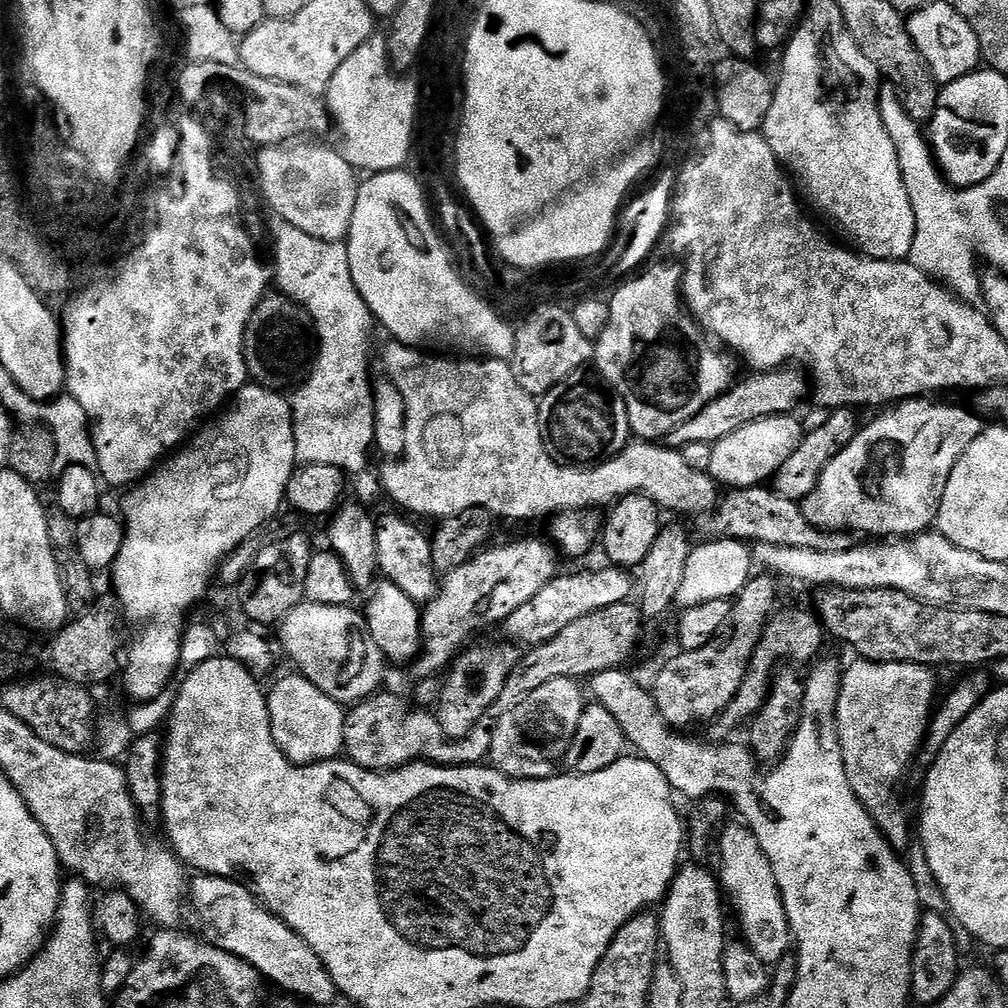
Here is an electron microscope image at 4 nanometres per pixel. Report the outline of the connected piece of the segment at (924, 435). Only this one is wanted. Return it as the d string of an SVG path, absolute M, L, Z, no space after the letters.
M913 398L897 403L885 411L888 413L884 416L884 432L888 435L888 444L892 448L879 448L876 444L860 445L861 441L859 439L851 440L828 463L826 470L822 470L822 478L818 478L818 486L814 486L812 493L803 500L802 507L806 514L806 522L814 522L814 526L824 529L825 532L847 532L849 534L865 532L868 535L865 537L868 538L907 538L909 536L918 536L921 532L929 531L935 525L938 518L938 510L942 506L942 494L946 494L946 482L950 482L950 470L954 470L958 458L962 458L962 454L966 454L970 442L974 442L974 438L978 438L978 434L982 434L986 427L985 421L971 407L968 409L963 408L960 404L935 404L932 400L935 399Z

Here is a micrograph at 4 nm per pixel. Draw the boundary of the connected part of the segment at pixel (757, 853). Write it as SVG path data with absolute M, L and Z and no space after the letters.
M728 826L720 833L718 879L730 904L732 899L732 904L736 907L736 916L744 927L743 943L747 944L754 954L758 954L758 958L765 966L775 966L789 955L788 947L793 947L792 928L788 924L784 899L780 897L774 870L758 838L748 827L739 827Z

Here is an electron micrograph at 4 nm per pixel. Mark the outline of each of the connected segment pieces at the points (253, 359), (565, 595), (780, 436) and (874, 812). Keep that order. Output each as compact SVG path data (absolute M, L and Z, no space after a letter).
M273 294L265 295L264 299L260 301L258 307L254 310L254 314L250 318L250 322L248 323L248 329L246 330L246 334L244 335L244 357L246 358L246 366L248 367L248 375L251 377L255 383L259 384L262 388L270 388L274 392L283 393L285 391L284 388L288 388L287 390L295 389L297 386L304 383L305 380L308 379L308 375L312 372L312 366L316 363L316 354L318 351L318 337L316 335L316 329L312 323L312 315L306 311L303 306L300 304L295 304L290 297L283 294L275 294L276 296L272 296Z
M607 567L576 574L558 574L530 602L516 610L504 622L502 630L505 630L510 636L508 638L515 643L522 642L524 646L536 647L554 638L554 635L560 634L578 618L584 618L594 610L627 603L632 598L633 590L634 593L636 590L635 579L634 582L632 580L633 573L625 568Z
M792 414L762 418L734 430L734 434L726 434L726 438L712 445L708 467L712 479L728 490L767 485L784 465L786 458L790 458L790 454L794 454L794 450L800 445L802 424L796 418Z
M863 658L855 662L857 664L843 669L840 697L836 703L836 733L840 736L846 778L890 847L904 854L907 853L908 843L914 840L914 832L913 829L912 832L908 829L907 814L900 812L900 804L896 801L896 787L907 774L908 767L914 764L920 745L928 735L928 725L937 699L936 680L932 677L933 669L922 664L873 664Z

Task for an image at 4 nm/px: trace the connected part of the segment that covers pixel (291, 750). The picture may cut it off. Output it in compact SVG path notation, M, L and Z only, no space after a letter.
M299 674L284 676L267 693L268 713L274 742L292 764L320 764L341 755L344 746L345 709L322 694L314 682Z

